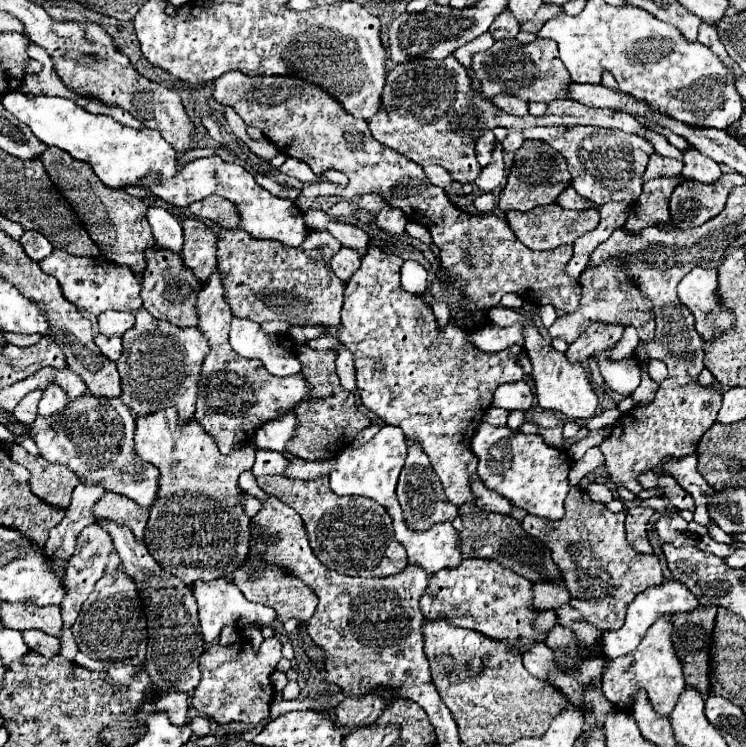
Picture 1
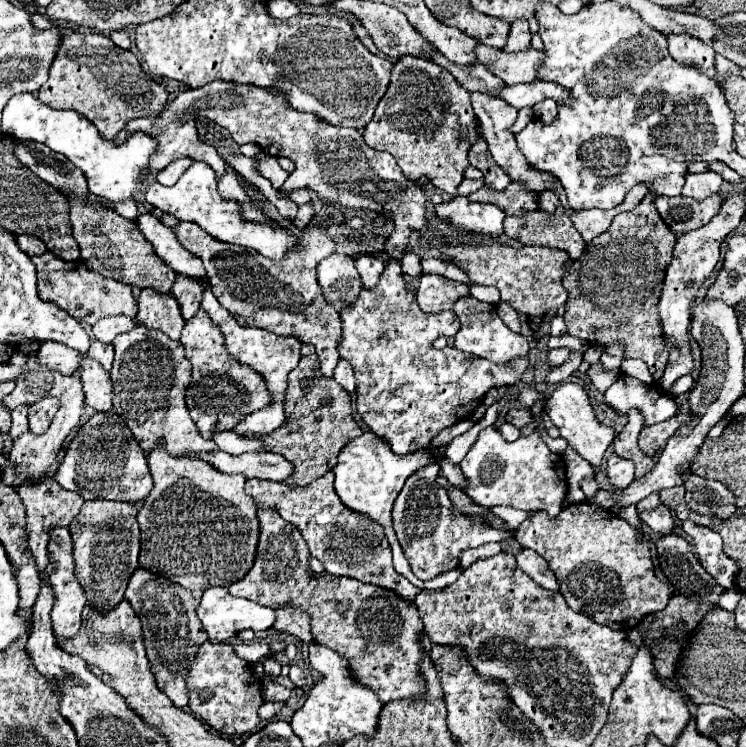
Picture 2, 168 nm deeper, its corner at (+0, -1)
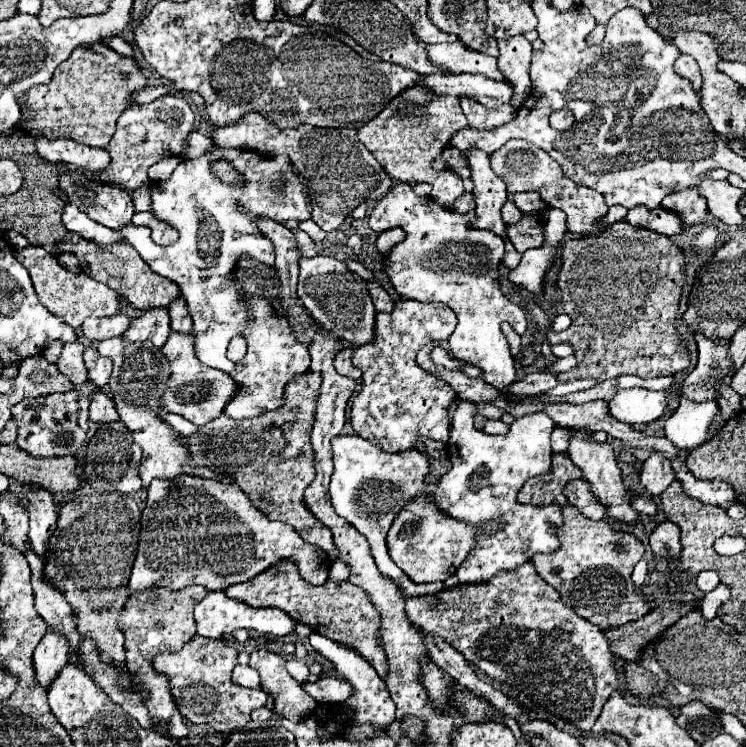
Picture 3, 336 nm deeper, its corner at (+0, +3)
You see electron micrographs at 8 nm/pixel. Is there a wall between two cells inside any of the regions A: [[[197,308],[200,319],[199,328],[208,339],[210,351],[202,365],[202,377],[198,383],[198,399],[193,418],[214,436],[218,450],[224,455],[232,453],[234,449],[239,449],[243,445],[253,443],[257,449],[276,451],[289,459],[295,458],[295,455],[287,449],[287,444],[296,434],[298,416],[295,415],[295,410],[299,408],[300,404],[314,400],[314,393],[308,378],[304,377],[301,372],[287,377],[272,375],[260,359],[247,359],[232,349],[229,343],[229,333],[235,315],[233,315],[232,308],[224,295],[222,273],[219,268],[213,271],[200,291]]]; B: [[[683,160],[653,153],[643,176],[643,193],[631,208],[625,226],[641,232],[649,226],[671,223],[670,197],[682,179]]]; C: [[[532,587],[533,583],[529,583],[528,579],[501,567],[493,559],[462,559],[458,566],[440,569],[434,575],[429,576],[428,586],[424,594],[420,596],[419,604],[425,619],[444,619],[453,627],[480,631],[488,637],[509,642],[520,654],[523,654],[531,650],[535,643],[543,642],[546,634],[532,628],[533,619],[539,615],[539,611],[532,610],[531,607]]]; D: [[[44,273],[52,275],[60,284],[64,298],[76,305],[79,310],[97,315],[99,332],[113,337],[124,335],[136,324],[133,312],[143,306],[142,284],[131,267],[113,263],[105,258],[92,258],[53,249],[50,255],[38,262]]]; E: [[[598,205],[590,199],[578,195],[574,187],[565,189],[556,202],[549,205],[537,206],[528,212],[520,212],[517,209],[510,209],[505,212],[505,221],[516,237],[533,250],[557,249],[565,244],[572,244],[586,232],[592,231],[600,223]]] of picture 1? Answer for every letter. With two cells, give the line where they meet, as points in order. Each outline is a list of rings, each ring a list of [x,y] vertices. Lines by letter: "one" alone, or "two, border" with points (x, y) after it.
A: two, border (294, 414), (288, 413), (277, 420), (266, 422), (255, 432), (252, 439), (253, 442)
B: two, border (680, 174), (658, 176), (643, 182)
C: one
D: two, border (132, 312), (109, 309), (103, 310), (97, 316)
E: two, border (554, 202), (565, 208), (596, 208)

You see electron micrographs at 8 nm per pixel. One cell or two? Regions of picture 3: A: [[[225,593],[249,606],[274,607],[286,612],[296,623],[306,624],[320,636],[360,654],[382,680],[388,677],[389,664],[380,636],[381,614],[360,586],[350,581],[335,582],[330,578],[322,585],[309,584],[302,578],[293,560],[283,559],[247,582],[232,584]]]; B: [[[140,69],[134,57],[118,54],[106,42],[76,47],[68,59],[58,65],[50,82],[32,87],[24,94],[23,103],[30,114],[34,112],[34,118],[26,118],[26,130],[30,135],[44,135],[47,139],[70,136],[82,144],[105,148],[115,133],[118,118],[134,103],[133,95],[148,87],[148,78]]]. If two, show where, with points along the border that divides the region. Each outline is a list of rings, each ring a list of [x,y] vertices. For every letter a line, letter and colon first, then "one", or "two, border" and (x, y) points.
A: one
B: one

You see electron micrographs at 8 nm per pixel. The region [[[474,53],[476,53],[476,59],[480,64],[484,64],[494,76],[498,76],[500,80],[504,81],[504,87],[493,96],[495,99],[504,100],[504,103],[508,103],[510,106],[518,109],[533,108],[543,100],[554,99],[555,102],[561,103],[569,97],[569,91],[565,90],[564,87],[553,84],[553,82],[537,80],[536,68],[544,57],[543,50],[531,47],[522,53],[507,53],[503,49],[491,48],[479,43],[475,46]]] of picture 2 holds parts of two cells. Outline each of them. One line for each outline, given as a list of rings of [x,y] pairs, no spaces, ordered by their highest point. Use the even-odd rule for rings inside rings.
[[[480,43],[475,46],[474,53],[477,61],[507,86],[536,82],[536,68],[544,57],[543,50],[532,47],[522,53],[507,53]]]
[[[537,80],[525,84],[515,84],[515,86],[504,85],[494,95],[495,99],[502,99],[504,103],[518,109],[533,108],[543,100],[554,99],[555,102],[561,103],[569,97],[569,91],[565,90],[553,82]]]

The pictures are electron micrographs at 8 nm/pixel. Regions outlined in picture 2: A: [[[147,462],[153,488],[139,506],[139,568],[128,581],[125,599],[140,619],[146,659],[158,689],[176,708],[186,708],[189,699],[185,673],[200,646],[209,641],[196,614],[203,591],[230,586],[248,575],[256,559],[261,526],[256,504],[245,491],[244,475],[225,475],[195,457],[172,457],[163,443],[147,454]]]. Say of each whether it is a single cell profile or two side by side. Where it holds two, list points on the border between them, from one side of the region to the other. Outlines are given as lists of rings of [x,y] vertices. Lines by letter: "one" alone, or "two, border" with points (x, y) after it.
A: two, border (139, 568), (141, 567), (144, 570), (169, 578), (188, 589), (200, 589), (202, 591)

